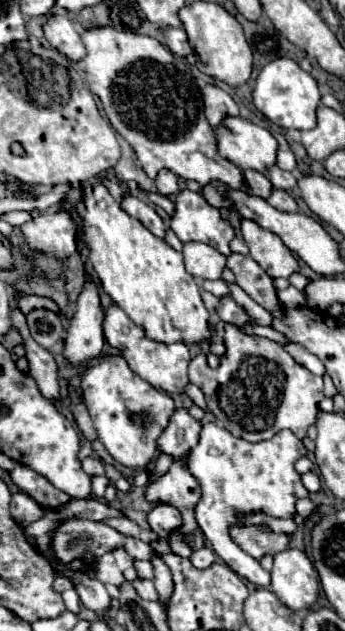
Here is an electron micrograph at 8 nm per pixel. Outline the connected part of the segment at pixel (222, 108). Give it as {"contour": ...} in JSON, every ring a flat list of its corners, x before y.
{"contour":[[217,86,203,88,203,102,205,102,205,116,213,130,217,130,217,126,221,126,221,122,227,116,239,116,239,108,233,102,233,98]]}

